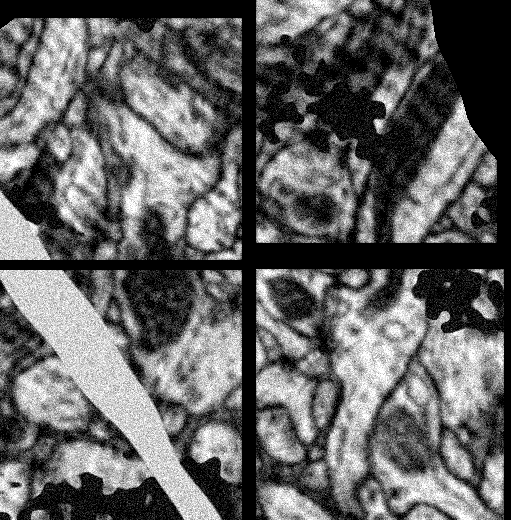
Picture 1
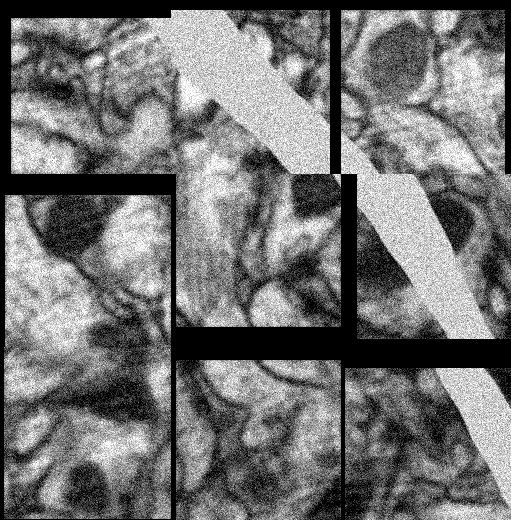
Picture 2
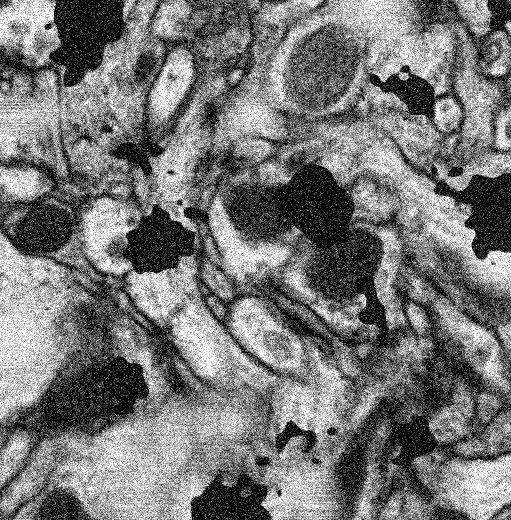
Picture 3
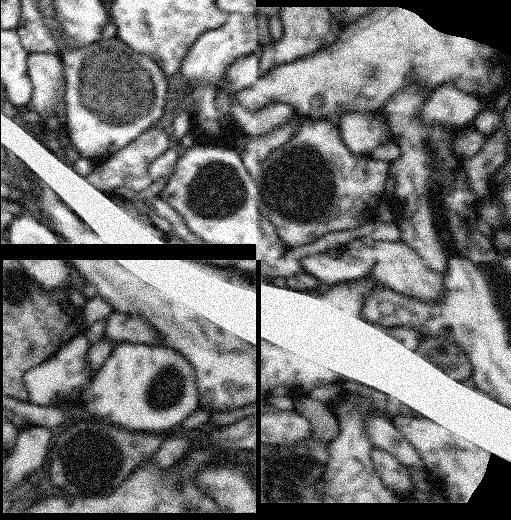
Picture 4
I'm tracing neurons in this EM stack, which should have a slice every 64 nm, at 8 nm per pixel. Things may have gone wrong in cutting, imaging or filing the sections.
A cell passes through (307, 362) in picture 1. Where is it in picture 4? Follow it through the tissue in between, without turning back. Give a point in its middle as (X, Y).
(157, 169)

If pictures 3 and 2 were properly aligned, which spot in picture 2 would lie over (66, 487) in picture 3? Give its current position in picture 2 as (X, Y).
(95, 457)

